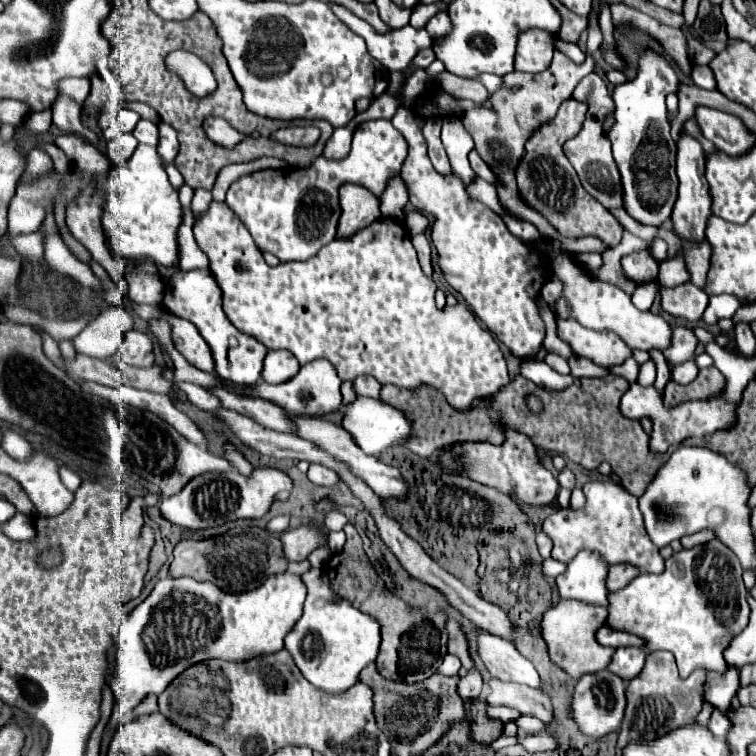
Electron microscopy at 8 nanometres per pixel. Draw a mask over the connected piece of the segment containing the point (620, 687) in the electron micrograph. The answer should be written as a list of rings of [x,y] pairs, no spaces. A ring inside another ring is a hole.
[[[606,670],[582,676],[574,686],[572,702],[570,702],[572,720],[578,726],[578,730],[588,738],[602,738],[602,736],[618,730],[622,724],[624,706],[626,706],[624,690],[626,690],[626,684],[622,680],[618,680],[618,676],[610,676],[610,672],[606,672]]]

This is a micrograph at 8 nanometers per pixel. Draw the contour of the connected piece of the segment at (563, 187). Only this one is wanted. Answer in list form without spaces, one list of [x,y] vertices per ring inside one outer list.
[[[574,98],[562,102],[562,108],[556,114],[556,120],[543,124],[532,135],[525,145],[524,156],[516,170],[518,190],[520,196],[526,200],[530,208],[544,214],[548,220],[560,220],[556,216],[562,214],[562,236],[566,238],[584,238],[594,236],[602,240],[608,248],[616,246],[622,240],[624,228],[618,224],[618,220],[602,206],[598,200],[594,200],[580,184],[574,168],[564,156],[563,144],[582,128],[586,114],[586,104],[576,102]]]

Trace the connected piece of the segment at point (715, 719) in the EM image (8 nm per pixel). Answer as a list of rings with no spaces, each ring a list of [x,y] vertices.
[[[712,712],[710,716],[710,722],[708,722],[708,730],[718,736],[718,738],[724,738],[726,732],[730,728],[730,720],[726,720],[726,714],[724,712]]]

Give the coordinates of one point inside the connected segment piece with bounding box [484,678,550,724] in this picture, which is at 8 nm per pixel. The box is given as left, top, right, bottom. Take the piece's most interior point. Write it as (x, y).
(527, 700)

